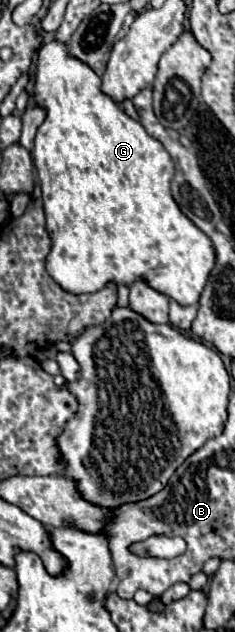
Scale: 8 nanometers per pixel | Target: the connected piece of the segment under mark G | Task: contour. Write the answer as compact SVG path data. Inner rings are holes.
M51 41L45 43L39 49L39 61L37 61L37 77L35 77L35 103L47 109L47 119L43 121L43 125L37 129L35 135L35 149L33 149L33 163L41 181L41 189L43 189L43 207L45 207L45 225L47 225L47 233L51 237L51 251L47 255L47 273L53 277L55 283L59 283L67 293L73 295L81 295L81 293L95 293L99 289L103 289L107 283L115 283L115 285L131 285L137 279L143 279L151 289L167 295L169 299L175 299L179 305L195 305L201 297L201 291L205 287L205 281L215 265L215 249L211 239L199 231L177 207L173 195L171 195L171 179L175 173L175 165L173 159L169 157L169 153L163 149L163 145L149 137L147 131L143 129L143 125L135 119L131 119L111 97L107 97L101 91L101 79L93 73L93 69L89 65L85 65L83 61L71 57L67 53L67 47L59 41Z

